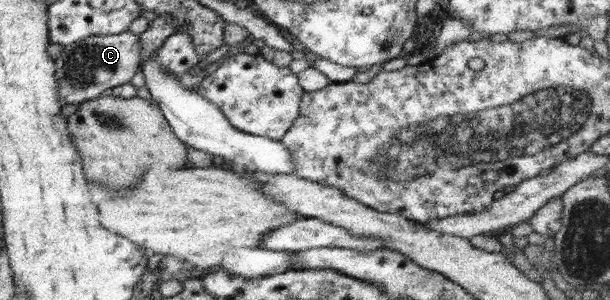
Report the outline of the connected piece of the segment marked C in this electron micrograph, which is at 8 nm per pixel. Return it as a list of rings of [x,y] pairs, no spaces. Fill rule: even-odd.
[[[129,31],[88,36],[64,46],[58,58],[54,59],[54,75],[58,77],[58,101],[62,101],[62,105],[81,104],[100,97],[106,89],[130,82],[143,63],[140,48],[140,35]]]

